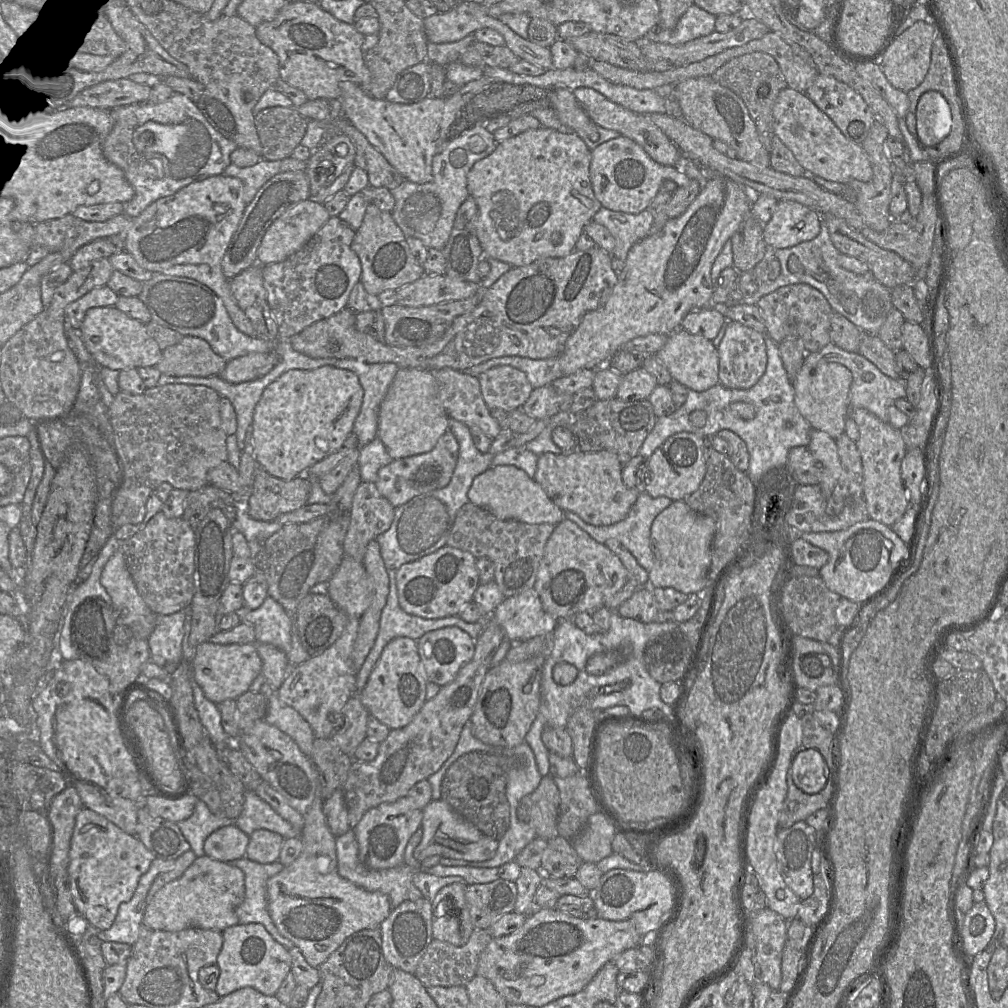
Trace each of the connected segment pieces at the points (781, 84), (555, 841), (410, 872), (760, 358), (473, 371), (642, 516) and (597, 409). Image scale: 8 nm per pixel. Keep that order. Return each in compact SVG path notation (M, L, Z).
M762 52L744 54L725 63L711 77L715 82L732 90L743 100L756 126L759 139L770 155L774 137L773 106L780 91L788 86L775 59Z
M557 836L548 840L544 850L540 871L553 878L573 878L583 863L570 841Z
M351 828L344 835L336 837L336 855L338 861L338 873L342 878L367 891L381 892L385 894L389 898L392 909L408 899L409 885L412 883L414 874L418 870L434 867L435 865L439 864L440 861L440 858L424 859L422 862L420 862L420 869L414 869L405 863L390 869L369 869L359 859L357 839L354 829Z
M728 323L725 334L717 347L719 357L719 383L730 389L751 388L764 374L767 365L766 333L742 325Z
M519 356L493 358L462 372L478 379L485 371L501 365L509 365L523 371L533 389L549 386L554 380L563 377L557 358L535 360Z
M640 493L637 501L632 506L627 517L613 525L594 526L584 522L577 514L564 511L564 518L574 522L579 528L585 531L592 539L604 544L609 539L618 540L645 570L650 571L654 565L654 555L651 549L650 534L651 526L658 514L672 504L672 500L667 497L652 498L647 493Z
M617 398L608 400L598 400L592 406L574 415L570 430L573 432L576 441L577 449L582 452L599 452L610 451L617 455L622 465L630 462L634 457L639 455L639 451L653 430L657 421L657 416L654 413L653 406L649 399L639 401L622 401Z

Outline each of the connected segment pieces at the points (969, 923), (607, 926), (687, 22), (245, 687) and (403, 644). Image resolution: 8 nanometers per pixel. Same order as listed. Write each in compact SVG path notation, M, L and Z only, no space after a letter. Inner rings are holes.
M985 902L974 903L966 913L961 929L970 955L976 956L987 947L995 931L995 919Z
M535 909L515 932L493 938L479 957L476 975L488 979L508 1004L541 1007L584 989L598 971L627 949L642 943L630 920L611 921L599 917L580 919L553 909Z
M693 4L680 17L674 29L656 27L645 35L645 39L671 45L683 44L714 32L715 20L716 16Z
M205 641L196 647L193 660L194 679L205 697L215 704L236 700L249 691L261 670L262 661L255 644L215 644Z
M397 637L385 646L365 687L357 693L370 715L394 730L407 726L420 711L427 701L427 683L417 641L408 637Z

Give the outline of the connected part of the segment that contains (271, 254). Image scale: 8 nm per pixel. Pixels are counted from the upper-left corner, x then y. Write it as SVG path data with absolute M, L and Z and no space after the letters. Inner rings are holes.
M307 199L296 203L279 216L267 229L257 251L258 264L281 262L300 250L331 216L324 205Z

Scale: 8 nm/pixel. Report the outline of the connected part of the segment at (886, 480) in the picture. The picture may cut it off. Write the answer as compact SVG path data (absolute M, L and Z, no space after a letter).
M850 407L849 416L856 422L859 430L856 446L862 461L863 497L869 518L891 527L910 506L901 479L901 463L907 452L905 442L900 429L881 421L866 409Z

